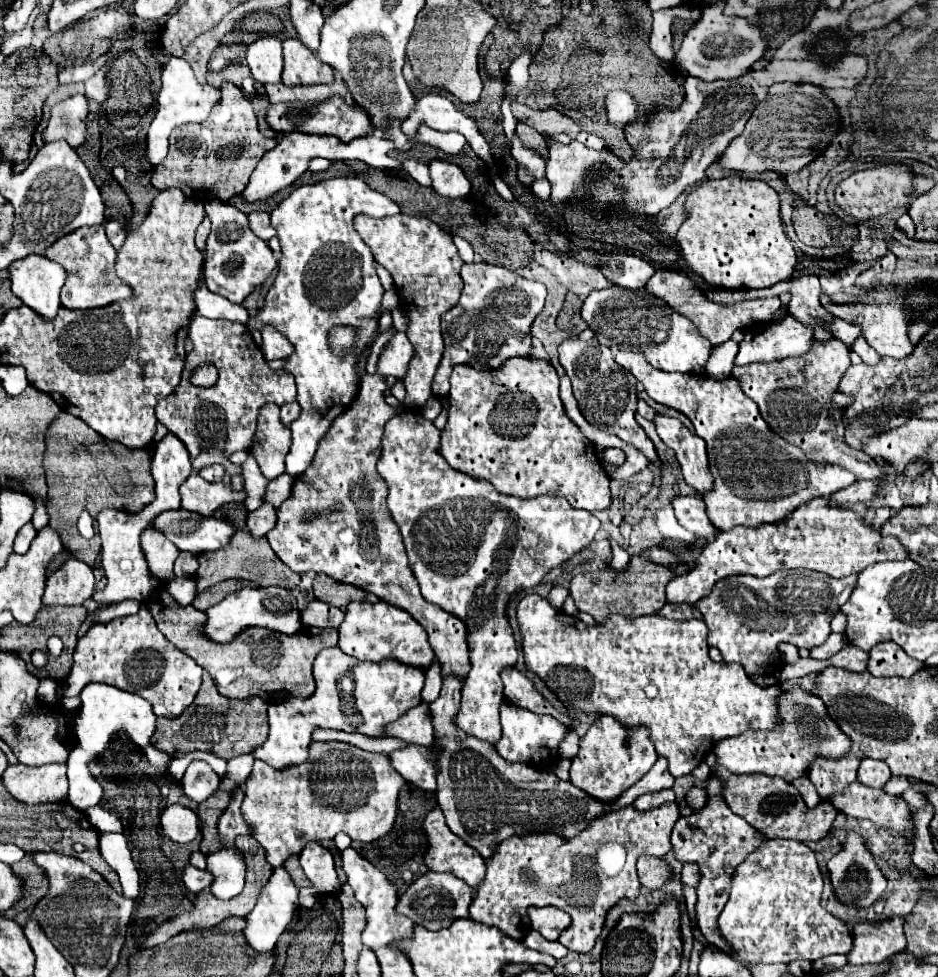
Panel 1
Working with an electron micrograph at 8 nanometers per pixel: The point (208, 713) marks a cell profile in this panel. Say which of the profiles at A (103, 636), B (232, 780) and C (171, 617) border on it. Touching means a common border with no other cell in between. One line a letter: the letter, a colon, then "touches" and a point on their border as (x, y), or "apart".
A: touches (188, 705)
B: touches (239, 755)
C: touches (240, 699)

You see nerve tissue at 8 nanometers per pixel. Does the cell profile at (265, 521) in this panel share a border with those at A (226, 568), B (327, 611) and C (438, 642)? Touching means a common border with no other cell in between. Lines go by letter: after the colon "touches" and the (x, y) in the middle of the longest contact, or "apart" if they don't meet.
A: touches (253, 536)
B: apart
C: touches (275, 522)

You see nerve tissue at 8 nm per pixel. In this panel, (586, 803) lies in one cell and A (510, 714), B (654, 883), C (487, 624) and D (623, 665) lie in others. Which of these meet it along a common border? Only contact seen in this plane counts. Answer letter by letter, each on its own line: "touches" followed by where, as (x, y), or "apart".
A: touches (518, 762)
B: apart
C: touches (461, 728)
D: touches (668, 765)

